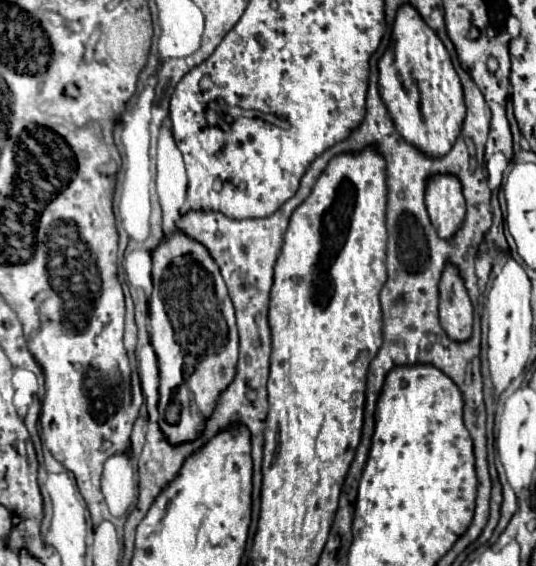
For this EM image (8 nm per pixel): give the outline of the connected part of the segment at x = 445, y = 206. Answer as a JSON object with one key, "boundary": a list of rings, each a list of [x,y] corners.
{"boundary":[[[435,174],[425,188],[425,206],[441,238],[453,236],[465,216],[465,198],[455,174]]]}

